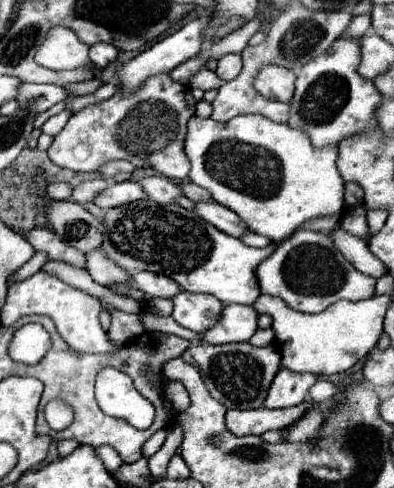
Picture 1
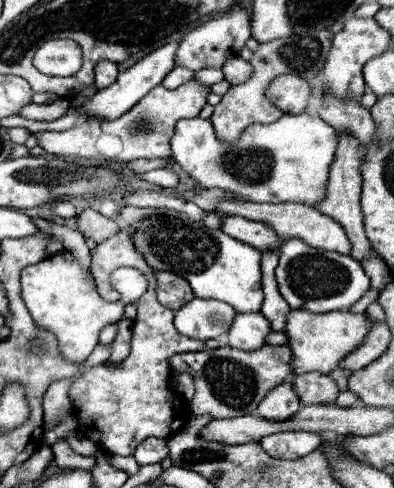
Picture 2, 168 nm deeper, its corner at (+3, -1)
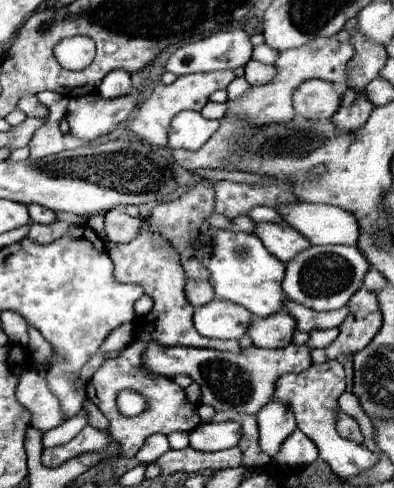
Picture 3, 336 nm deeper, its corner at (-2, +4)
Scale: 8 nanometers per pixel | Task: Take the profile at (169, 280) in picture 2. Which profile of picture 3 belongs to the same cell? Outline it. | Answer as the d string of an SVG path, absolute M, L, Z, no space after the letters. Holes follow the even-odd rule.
M186 279L184 293L188 295L188 301L198 307L204 303L210 303L216 295L212 291L212 285L208 281L198 281L198 279Z

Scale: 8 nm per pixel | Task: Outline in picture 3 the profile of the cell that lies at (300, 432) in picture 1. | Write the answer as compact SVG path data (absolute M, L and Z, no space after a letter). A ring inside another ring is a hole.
M298 429L292 435L288 435L288 439L284 439L280 451L274 457L274 461L282 467L310 465L314 459L318 459L318 447Z

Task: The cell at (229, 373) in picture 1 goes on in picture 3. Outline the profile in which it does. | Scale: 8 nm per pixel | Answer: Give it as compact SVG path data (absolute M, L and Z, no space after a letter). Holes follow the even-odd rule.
M150 343L144 351L144 365L164 377L188 375L202 391L204 405L212 405L216 411L236 411L246 415L256 415L274 395L276 381L286 373L302 373L312 365L310 349L306 345L294 345L280 349L260 349L246 347L240 353L216 351L216 349L194 349L194 347L162 347Z

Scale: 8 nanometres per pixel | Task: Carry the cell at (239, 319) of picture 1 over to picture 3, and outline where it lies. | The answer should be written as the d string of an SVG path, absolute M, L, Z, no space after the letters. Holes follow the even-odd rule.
M278 311L268 317L252 319L248 327L248 335L256 347L276 349L290 343L294 329L296 329L296 321L286 311Z

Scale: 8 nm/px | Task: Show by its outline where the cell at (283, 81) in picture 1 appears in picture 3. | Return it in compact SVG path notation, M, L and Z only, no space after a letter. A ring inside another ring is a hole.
M310 79L292 93L294 111L308 119L330 119L340 105L340 95L332 83Z

